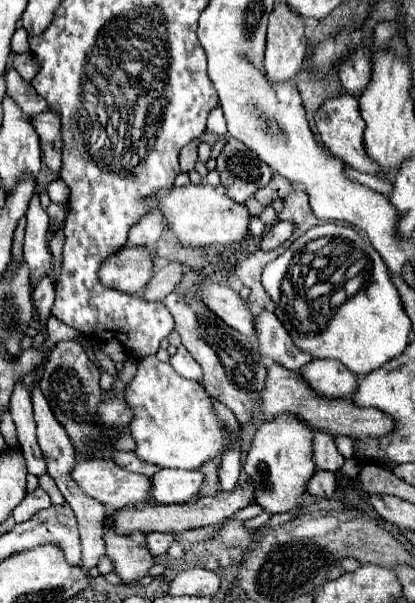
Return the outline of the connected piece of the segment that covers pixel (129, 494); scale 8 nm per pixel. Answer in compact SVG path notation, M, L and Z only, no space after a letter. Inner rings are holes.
M110 458L106 460L80 460L76 462L74 470L72 470L72 480L94 500L98 500L100 504L108 506L108 510L120 510L128 504L138 504L138 502L150 502L150 478L142 476L142 474L134 474L134 472L126 472L122 468L118 468Z

